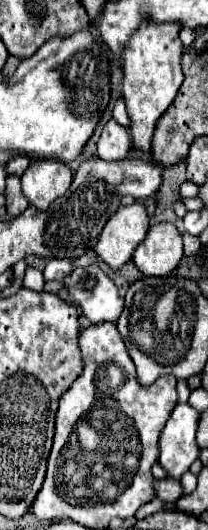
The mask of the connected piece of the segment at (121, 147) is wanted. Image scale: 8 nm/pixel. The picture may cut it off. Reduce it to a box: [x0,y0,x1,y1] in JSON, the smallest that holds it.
[97,120,131,162]

